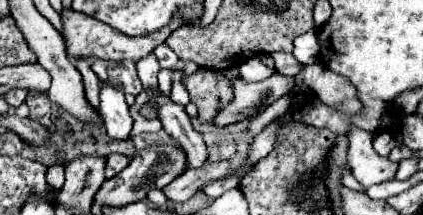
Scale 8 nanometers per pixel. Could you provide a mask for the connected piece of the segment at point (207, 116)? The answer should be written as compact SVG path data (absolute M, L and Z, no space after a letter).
M199 69L195 75L185 77L183 85L187 87L191 101L197 105L199 121L203 125L211 125L217 107L231 101L231 85L223 81L219 71Z

